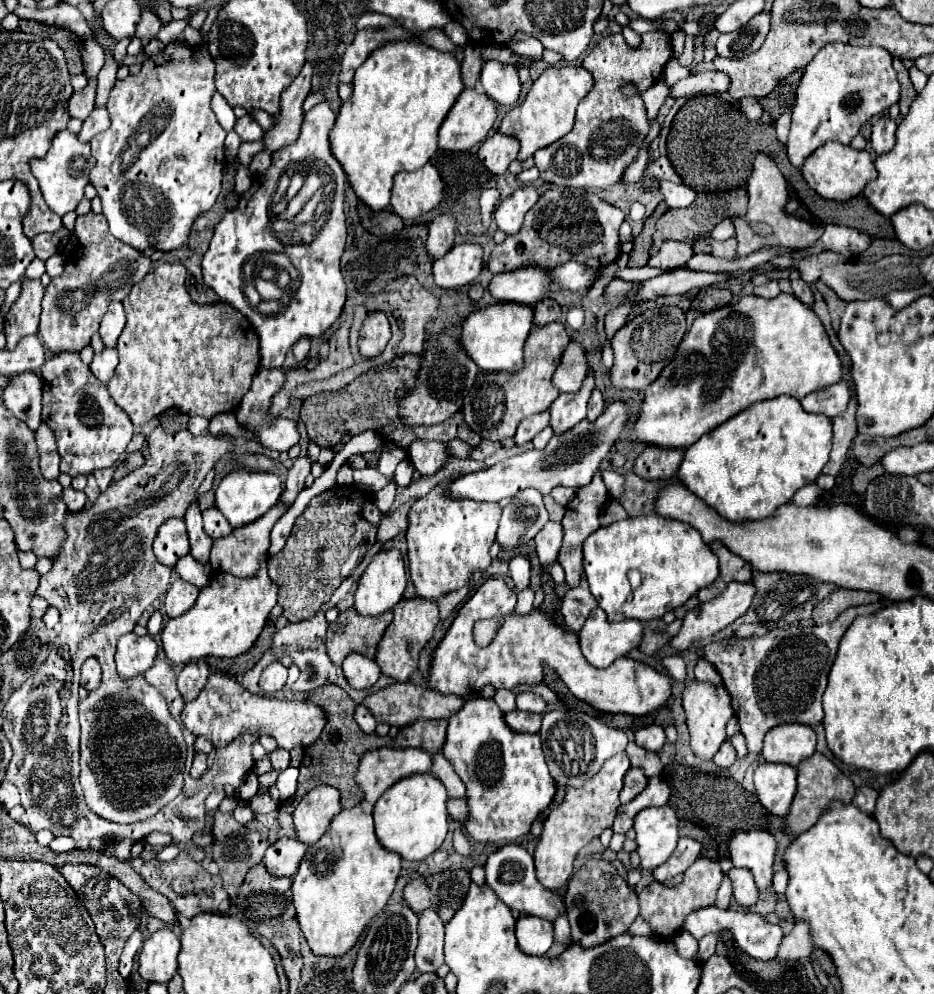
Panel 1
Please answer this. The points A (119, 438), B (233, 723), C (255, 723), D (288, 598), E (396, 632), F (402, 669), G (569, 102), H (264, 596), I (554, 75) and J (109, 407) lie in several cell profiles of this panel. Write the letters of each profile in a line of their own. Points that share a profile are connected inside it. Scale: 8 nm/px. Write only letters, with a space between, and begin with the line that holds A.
A J
B C
D
E F
G I
H

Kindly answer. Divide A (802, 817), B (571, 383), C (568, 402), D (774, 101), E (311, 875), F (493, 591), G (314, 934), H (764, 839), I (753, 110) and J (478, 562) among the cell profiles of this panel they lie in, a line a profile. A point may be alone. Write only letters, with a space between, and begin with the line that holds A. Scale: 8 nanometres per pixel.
A
B
C
D
E G
F
H
I
J

